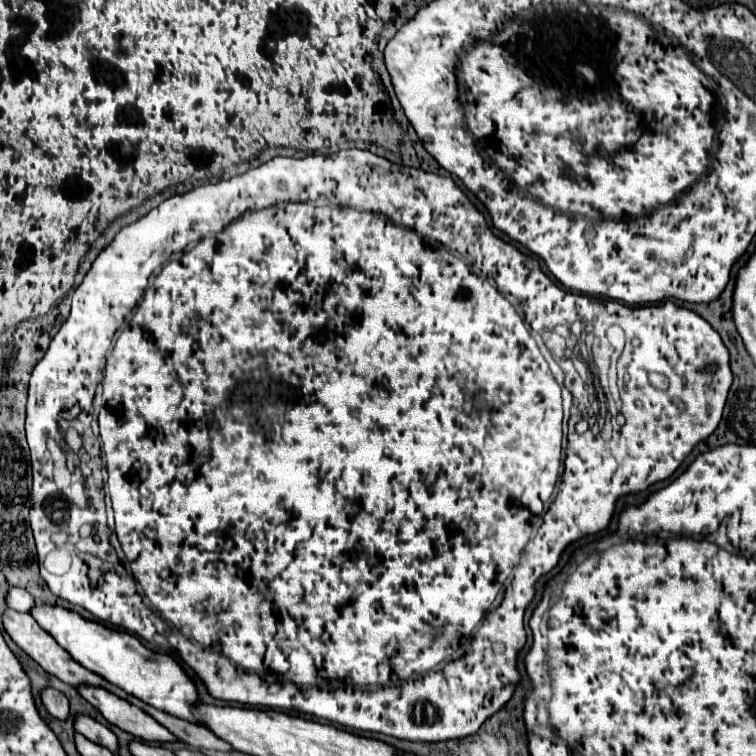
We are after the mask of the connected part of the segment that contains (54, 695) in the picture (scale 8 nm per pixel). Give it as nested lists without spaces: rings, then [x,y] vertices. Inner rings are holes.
[[[45,688],[43,694],[41,694],[41,700],[43,700],[43,706],[47,708],[47,712],[59,720],[67,720],[71,716],[71,710],[69,710],[69,700],[65,694],[61,694],[59,690],[55,688]]]

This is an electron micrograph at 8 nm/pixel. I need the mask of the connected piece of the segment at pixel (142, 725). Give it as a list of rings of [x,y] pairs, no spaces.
[[[81,686],[77,690],[87,702],[99,708],[99,712],[107,722],[111,722],[113,726],[119,726],[121,730],[133,734],[139,740],[157,742],[157,744],[169,744],[179,740],[167,728],[163,728],[157,720],[147,716],[141,708],[117,698],[111,692],[105,692],[101,688],[89,688],[89,686]]]

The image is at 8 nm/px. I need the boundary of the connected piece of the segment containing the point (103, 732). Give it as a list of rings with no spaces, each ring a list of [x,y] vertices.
[[[77,716],[75,718],[75,728],[79,734],[83,734],[85,738],[89,738],[91,742],[109,748],[113,754],[119,752],[119,740],[117,736],[103,724],[99,724],[97,720],[89,718],[89,716]]]

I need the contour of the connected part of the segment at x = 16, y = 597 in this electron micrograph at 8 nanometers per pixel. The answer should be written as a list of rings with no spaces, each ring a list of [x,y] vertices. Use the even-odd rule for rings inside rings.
[[[11,588],[9,596],[7,596],[7,604],[9,604],[9,608],[13,608],[17,612],[29,614],[31,608],[35,606],[35,600],[33,600],[33,596],[27,590],[23,590],[23,588]]]

